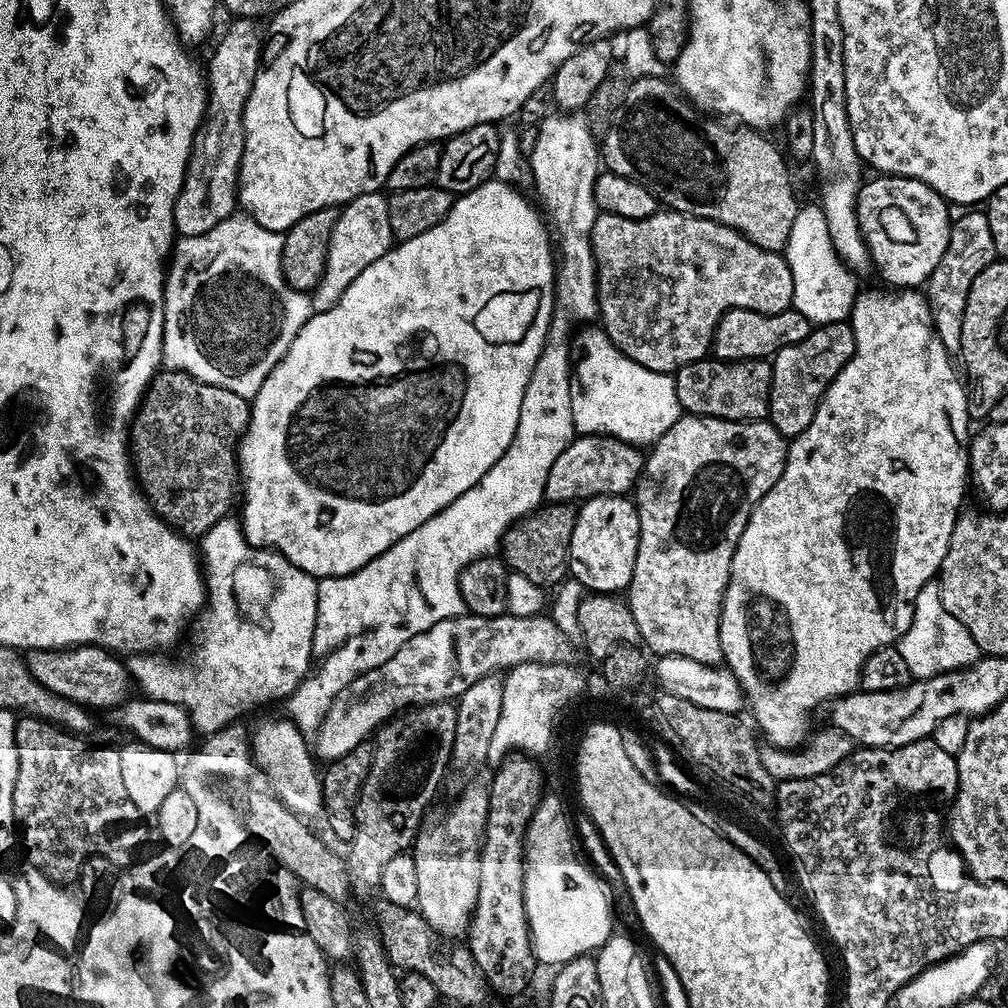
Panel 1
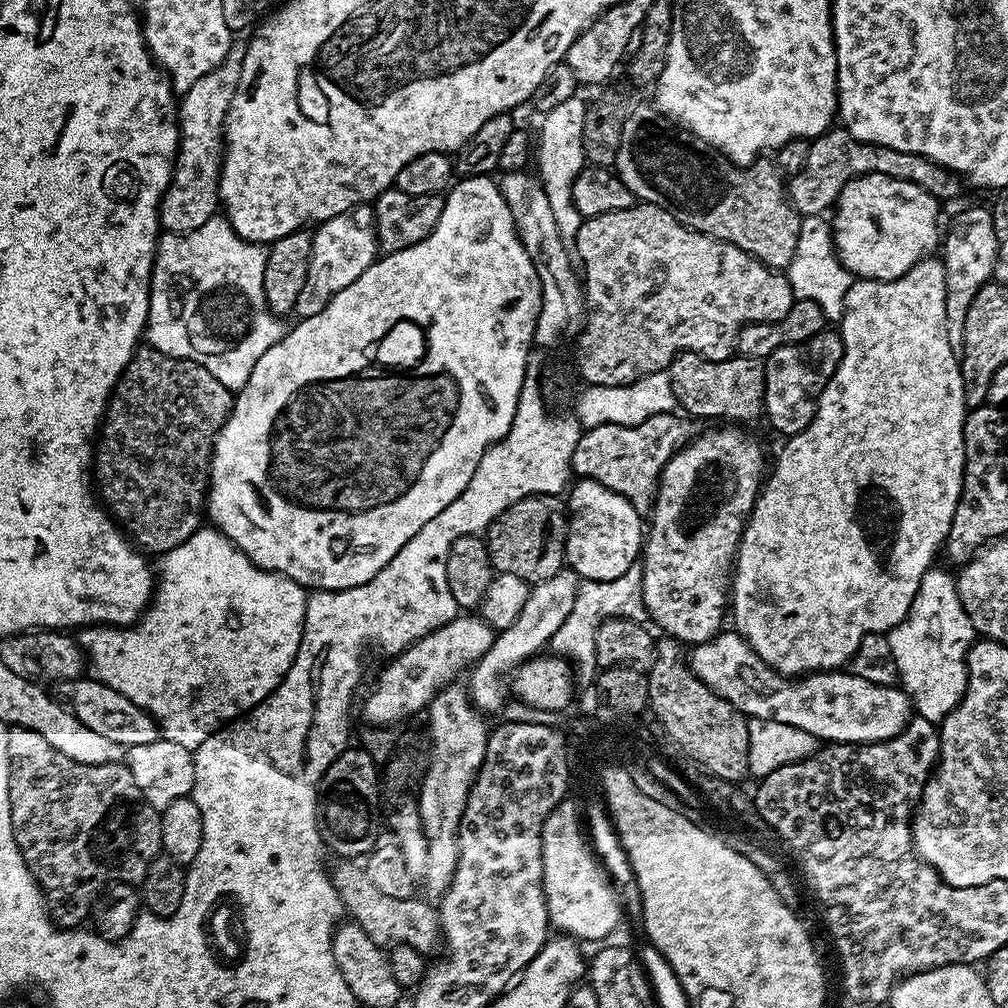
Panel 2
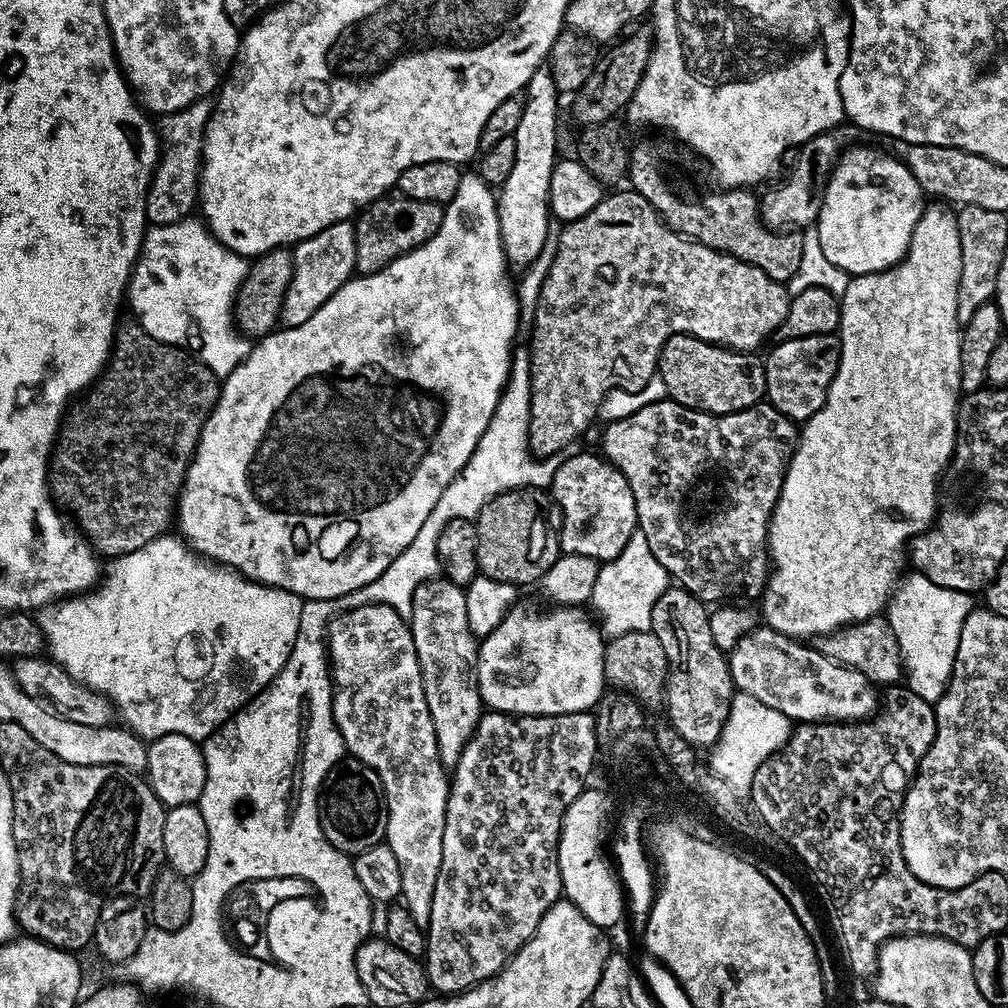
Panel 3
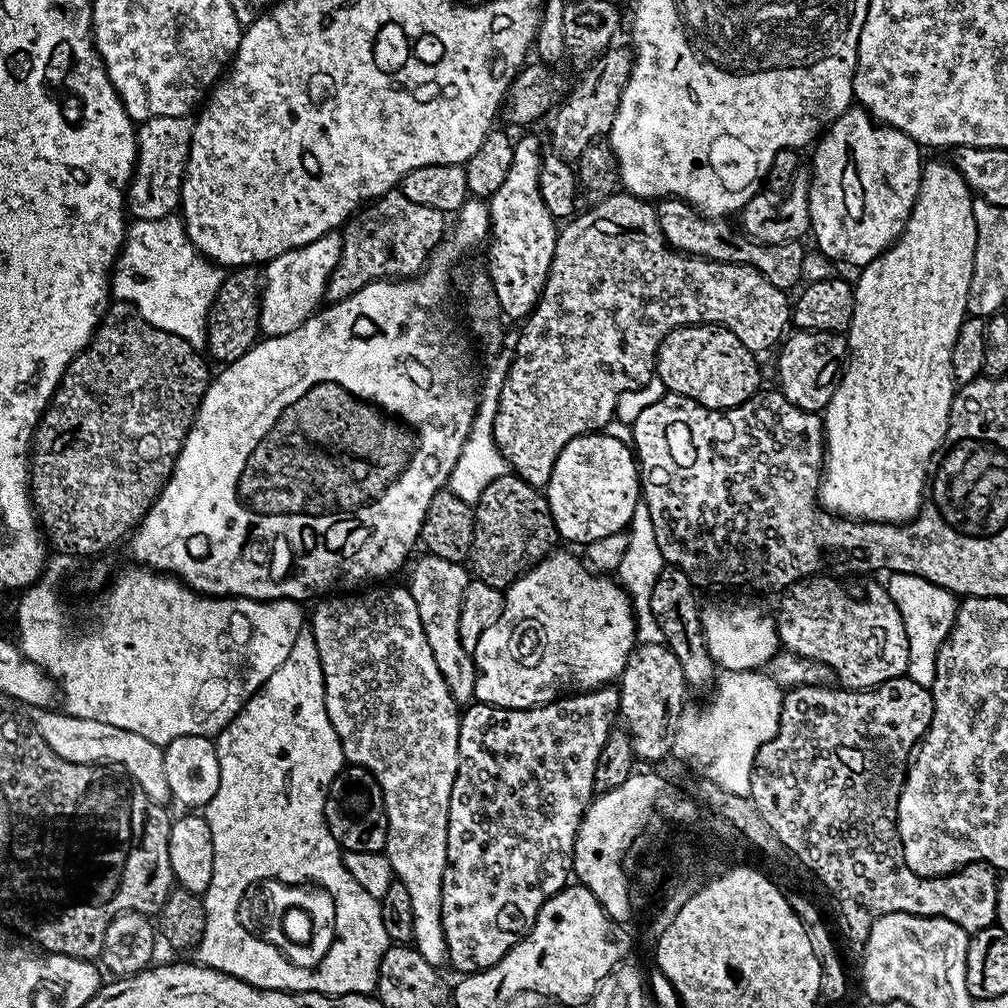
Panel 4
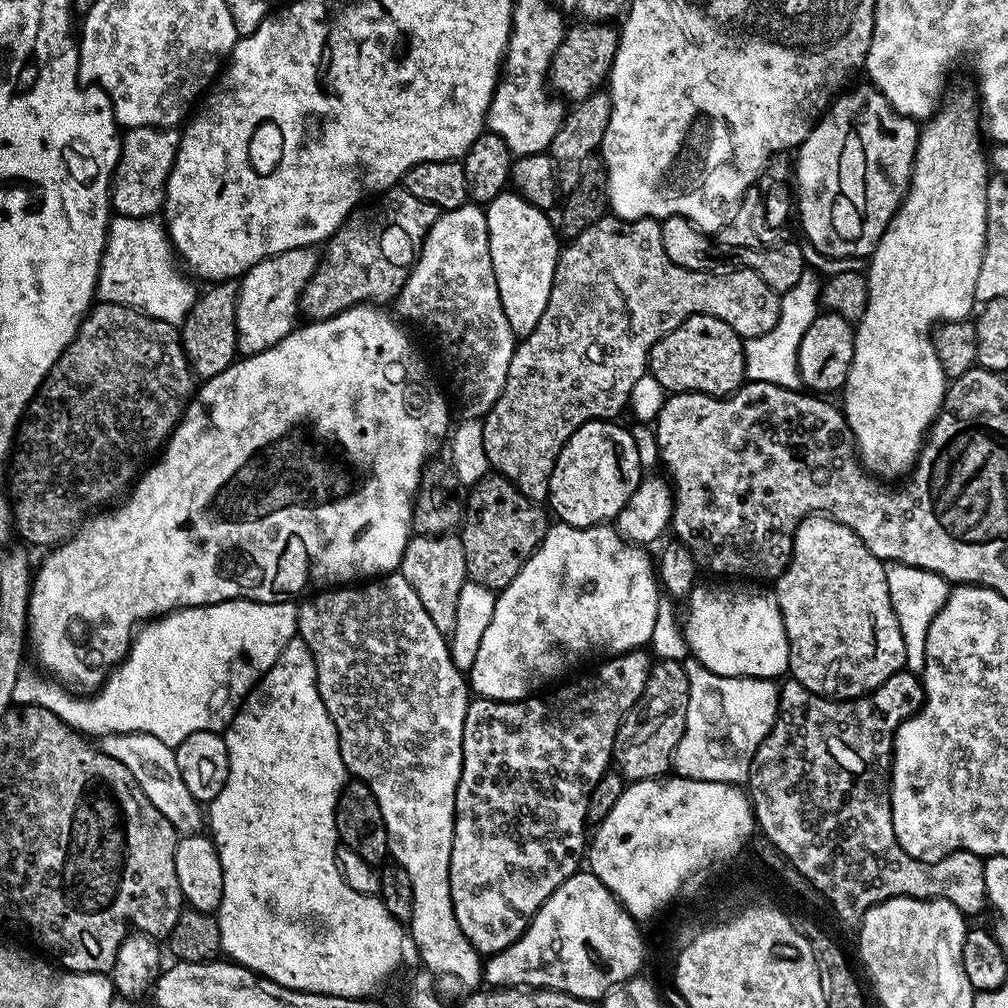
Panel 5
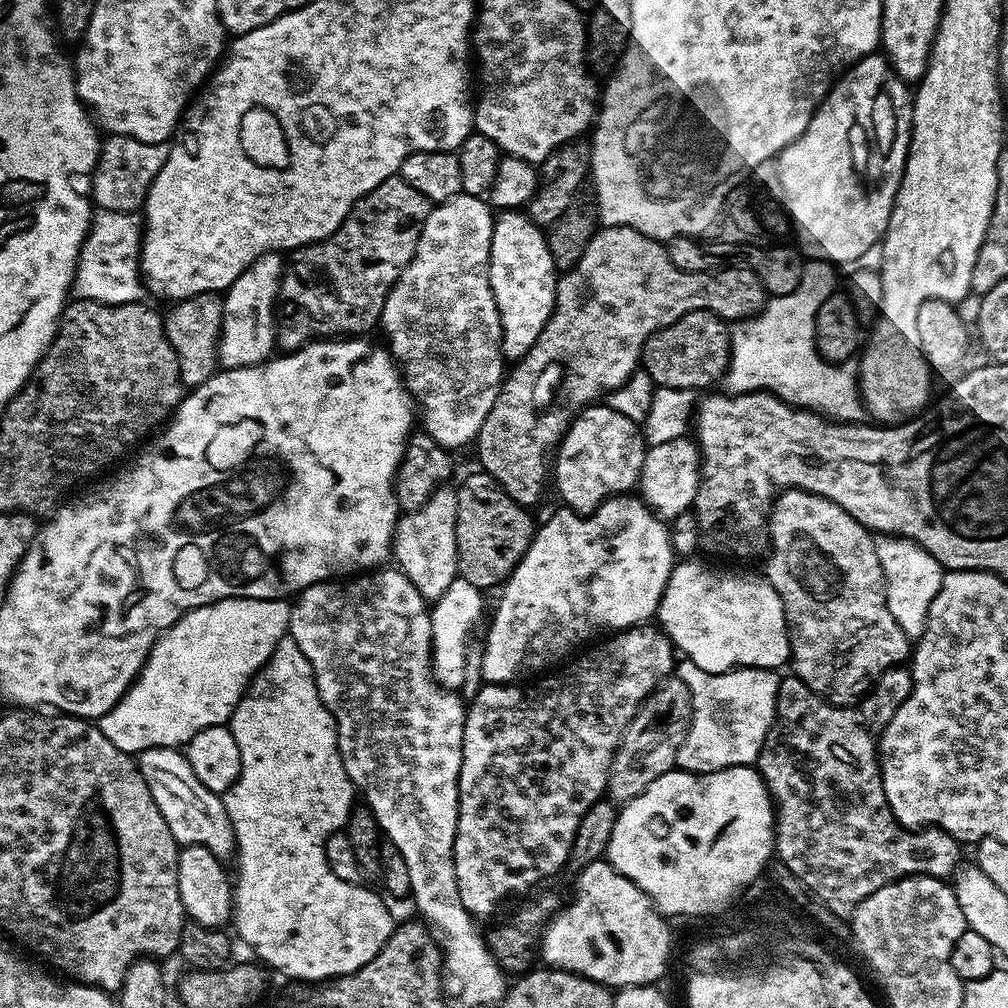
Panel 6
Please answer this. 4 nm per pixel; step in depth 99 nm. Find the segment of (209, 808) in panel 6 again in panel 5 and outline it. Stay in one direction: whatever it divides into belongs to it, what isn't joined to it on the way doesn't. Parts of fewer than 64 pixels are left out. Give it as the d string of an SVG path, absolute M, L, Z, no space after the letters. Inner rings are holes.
M112 732L109 736L99 737L98 747L101 752L110 754L110 758L118 758L118 762L134 774L138 786L142 786L142 794L158 806L163 816L176 827L177 833L196 834L205 827L206 816L201 801L186 790L186 782L182 782L182 774L178 771L176 750L166 742L158 742L158 738L141 732Z

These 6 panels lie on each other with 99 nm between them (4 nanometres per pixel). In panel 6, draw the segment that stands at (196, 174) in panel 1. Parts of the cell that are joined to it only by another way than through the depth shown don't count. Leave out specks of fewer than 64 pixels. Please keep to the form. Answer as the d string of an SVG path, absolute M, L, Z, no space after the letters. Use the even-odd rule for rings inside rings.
M109 135L101 143L100 157L92 171L92 191L90 199L97 209L118 210L119 212L139 213L144 207L154 178L158 170L166 166L169 145L138 142L138 138Z

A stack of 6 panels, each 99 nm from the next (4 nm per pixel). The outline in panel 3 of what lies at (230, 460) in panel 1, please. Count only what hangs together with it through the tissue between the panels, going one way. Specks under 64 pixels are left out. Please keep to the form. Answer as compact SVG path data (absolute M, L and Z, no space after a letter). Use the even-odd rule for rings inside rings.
M135 322L121 323L117 327L116 335L112 341L112 351L107 364L104 365L103 372L96 377L94 383L87 389L86 395L80 398L85 398L85 400L77 399L67 409L50 461L52 499L71 517L75 527L79 529L84 539L91 544L93 552L101 557L108 556L107 558L134 554L134 550L142 550L142 546L146 546L146 542L154 542L160 536L165 535L171 529L168 528L171 524L173 527L174 517L177 515L180 503L180 491L184 488L184 479L188 473L192 455L196 452L196 447L200 441L204 423L207 422L208 415L214 410L216 400L220 396L220 386L221 381L191 352L187 352L184 348L175 348L169 344L158 342L158 338L150 338L150 334L146 334L146 330L142 330L142 326Z

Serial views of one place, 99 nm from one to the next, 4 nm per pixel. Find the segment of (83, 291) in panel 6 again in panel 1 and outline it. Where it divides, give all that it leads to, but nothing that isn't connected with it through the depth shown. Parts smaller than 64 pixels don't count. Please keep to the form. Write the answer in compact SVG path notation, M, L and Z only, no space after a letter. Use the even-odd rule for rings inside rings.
M234 214L206 234L180 236L173 243L164 278L164 355L162 364L173 372L185 372L207 384L234 390L244 400L258 394L262 382L278 366L290 342L312 316L312 297L286 282L282 248L284 237L258 226L247 214Z

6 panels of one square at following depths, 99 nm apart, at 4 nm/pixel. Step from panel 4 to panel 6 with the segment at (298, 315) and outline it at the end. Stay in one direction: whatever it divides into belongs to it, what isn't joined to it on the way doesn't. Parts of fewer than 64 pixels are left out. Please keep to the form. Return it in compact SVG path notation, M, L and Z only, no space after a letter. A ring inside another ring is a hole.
M281 253L262 254L223 293L224 317L220 327L221 369L249 368L262 364L276 348L276 310L280 295L280 277L286 260Z

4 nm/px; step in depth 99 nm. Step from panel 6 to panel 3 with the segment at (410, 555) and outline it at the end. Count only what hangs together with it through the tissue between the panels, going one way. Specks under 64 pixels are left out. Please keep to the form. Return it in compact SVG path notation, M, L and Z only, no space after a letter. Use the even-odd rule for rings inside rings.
M447 578L419 584L412 599L410 627L424 679L426 704L430 706L430 718L434 722L440 763L455 766L482 715L476 673L480 649L478 637L470 630L470 622L466 622L465 589Z

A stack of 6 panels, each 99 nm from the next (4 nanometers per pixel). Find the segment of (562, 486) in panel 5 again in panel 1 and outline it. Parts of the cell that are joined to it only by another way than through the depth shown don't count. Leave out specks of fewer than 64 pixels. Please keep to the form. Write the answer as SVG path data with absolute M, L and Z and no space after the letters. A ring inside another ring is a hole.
M591 496L576 509L574 534L570 534L568 570L592 594L620 594L634 574L640 523L635 503L624 496Z

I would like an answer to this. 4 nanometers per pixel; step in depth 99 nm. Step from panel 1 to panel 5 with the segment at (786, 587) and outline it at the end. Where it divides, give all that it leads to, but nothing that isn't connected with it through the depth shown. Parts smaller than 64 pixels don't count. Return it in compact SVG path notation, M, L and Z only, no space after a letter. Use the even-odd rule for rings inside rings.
M956 92L947 97L941 103L940 107L937 108L936 113L920 128L920 137L916 143L916 153L914 154L914 162L912 163L912 177L908 183L908 193L904 195L904 200L900 203L900 209L894 214L894 218L886 226L886 230L882 234L882 238L876 244L875 250L873 250L870 259L867 261L866 275L868 277L868 301L866 302L866 314L862 314L860 323L855 325L856 329L856 341L854 342L854 358L850 362L850 370L848 371L848 377L844 383L842 389L842 397L844 396L844 404L842 403L842 411L846 422L848 423L848 431L852 433L852 439L858 449L859 459L862 461L865 469L871 475L877 478L885 478L884 476L900 476L903 474L911 473L917 456L920 455L920 449L927 437L928 429L932 426L932 421L940 415L940 408L944 405L944 398L946 395L946 377L942 370L942 362L938 362L938 354L934 350L934 342L932 341L933 331L938 324L944 323L946 320L966 320L973 315L974 309L977 307L976 295L974 294L974 285L978 282L978 270L982 270L982 258L984 257L984 243L986 242L986 186L990 179L990 160L986 155L986 148L984 152L984 144L980 141L982 137L982 116L978 111L978 100L975 95L972 96L968 92Z

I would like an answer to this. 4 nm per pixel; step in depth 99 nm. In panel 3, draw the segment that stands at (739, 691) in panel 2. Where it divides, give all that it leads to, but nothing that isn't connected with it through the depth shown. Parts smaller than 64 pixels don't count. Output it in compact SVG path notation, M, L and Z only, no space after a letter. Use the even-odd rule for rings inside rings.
M760 626L747 632L727 653L727 657L728 669L732 672L732 683L739 691L758 698L758 702L766 702L766 706L786 714L788 719L793 722L806 724L859 722L869 719L877 711L877 689L862 673L824 656L815 646L809 646L790 636L783 636L780 632L775 632L774 629L767 626Z

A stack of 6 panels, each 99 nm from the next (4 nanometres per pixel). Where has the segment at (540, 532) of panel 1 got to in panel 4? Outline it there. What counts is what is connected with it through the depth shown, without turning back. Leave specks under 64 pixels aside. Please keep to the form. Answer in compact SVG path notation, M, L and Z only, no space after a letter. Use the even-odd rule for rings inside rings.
M515 474L494 478L474 505L474 542L470 557L470 572L486 586L507 590L539 560L553 551L557 543L556 527L550 514L548 497Z

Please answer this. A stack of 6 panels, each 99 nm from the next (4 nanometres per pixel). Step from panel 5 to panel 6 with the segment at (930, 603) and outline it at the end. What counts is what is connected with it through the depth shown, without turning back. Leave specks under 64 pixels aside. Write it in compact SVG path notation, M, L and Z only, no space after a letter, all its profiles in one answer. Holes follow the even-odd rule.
M881 535L876 540L876 553L884 571L884 593L890 614L894 614L894 622L902 626L909 641L915 642L926 626L928 607L930 602L934 602L934 594L938 594L945 569L940 567L940 563L926 549L901 536Z

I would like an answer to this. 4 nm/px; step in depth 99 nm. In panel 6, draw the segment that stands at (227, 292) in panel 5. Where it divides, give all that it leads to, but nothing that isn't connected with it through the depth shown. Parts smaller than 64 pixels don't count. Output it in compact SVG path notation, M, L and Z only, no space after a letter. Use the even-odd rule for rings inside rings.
M203 292L185 300L173 303L164 316L166 338L174 346L174 354L180 367L180 381L185 389L202 386L216 375L220 359L220 327L224 317L224 301L217 293Z

